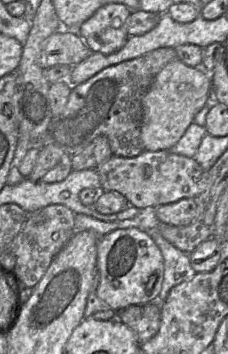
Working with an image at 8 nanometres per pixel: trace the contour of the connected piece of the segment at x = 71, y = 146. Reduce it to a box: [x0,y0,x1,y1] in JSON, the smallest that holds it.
[38,47,177,158]

